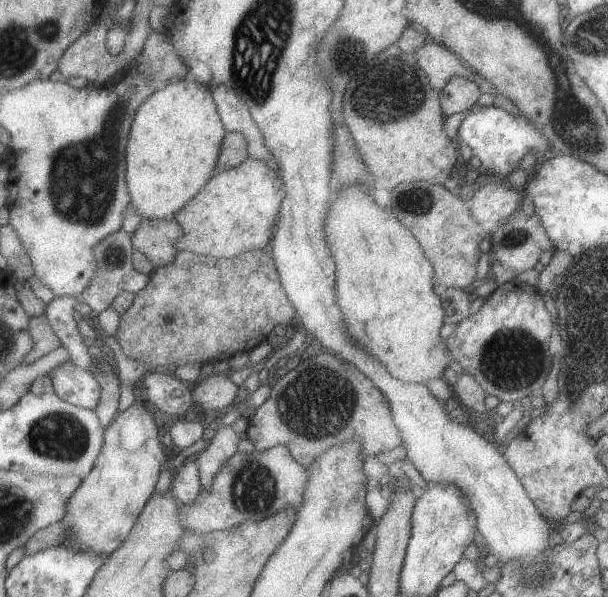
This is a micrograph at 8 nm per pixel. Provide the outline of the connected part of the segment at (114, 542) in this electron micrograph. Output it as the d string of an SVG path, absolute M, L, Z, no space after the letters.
M134 405L116 418L107 429L106 441L94 471L87 478L83 478L83 484L69 501L69 512L64 521L70 529L66 545L72 546L75 550L93 550L110 559L113 553L128 541L141 515L153 499L168 455L160 439L160 427L156 423L156 417L142 405Z

